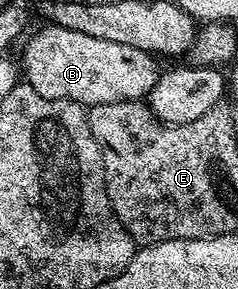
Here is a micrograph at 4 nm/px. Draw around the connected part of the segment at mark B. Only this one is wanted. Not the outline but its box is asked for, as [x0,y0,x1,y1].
[20,25,160,108]

